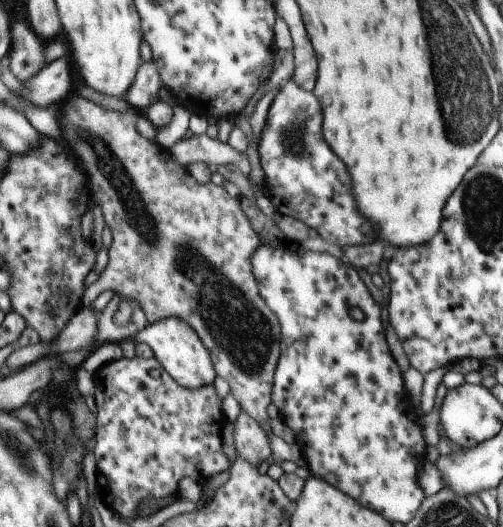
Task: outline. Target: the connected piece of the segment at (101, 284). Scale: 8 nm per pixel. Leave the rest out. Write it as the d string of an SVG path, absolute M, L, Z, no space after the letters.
M67 98L67 104L63 106L63 102L61 103L61 108L59 110L59 113L56 115L57 122L59 123L60 128L60 134L61 138L64 141L64 144L69 148L69 151L77 158L77 164L81 166L83 172L85 172L85 176L88 180L88 188L89 188L89 195L90 195L90 202L91 205L99 205L102 208L103 216L105 218L107 226L111 228L111 232L113 232L113 243L111 243L110 247L108 248L108 263L106 264L106 267L104 268L103 272L100 274L100 278L95 282L89 285L86 288L86 293L84 294L82 304L83 306L90 306L95 302L95 299L101 292L105 292L105 290L113 290L113 292L117 293L118 295L124 296L125 298L130 298L131 300L137 301L141 308L145 311L146 317L148 318L149 323L154 323L160 320L163 320L167 317L179 317L182 318L195 332L199 335L199 338L202 340L202 343L207 347L207 350L209 351L211 360L214 364L214 369L217 375L222 376L227 380L230 386L230 391L233 392L235 398L237 399L238 403L240 404L240 408L243 411L247 411L247 414L251 418L254 418L260 425L261 428L268 434L271 435L271 426L269 425L269 416L267 415L267 408L269 408L269 404L272 403L272 386L273 386L273 379L274 379L274 372L280 357L280 342L282 339L281 334L281 327L279 324L279 319L277 318L277 315L268 307L268 304L261 298L261 295L259 294L258 284L255 280L255 277L252 273L251 268L251 255L255 252L255 249L258 249L258 246L261 244L259 235L253 230L253 227L250 225L250 222L248 221L247 215L243 212L243 209L240 207L240 202L238 198L233 198L229 195L229 192L225 189L223 185L218 185L213 183L212 181L209 181L207 184L202 185L201 183L198 183L189 173L188 170L185 167L182 167L180 164L177 164L170 155L169 150L166 148L163 148L160 144L157 144L155 141L147 140L146 138L143 138L141 134L139 134L136 120L140 114L134 109L129 108L125 112L110 110L107 108L102 108L99 106L99 104L94 103L93 101L90 101L85 98L75 98L75 100L71 100L69 102L69 98Z

